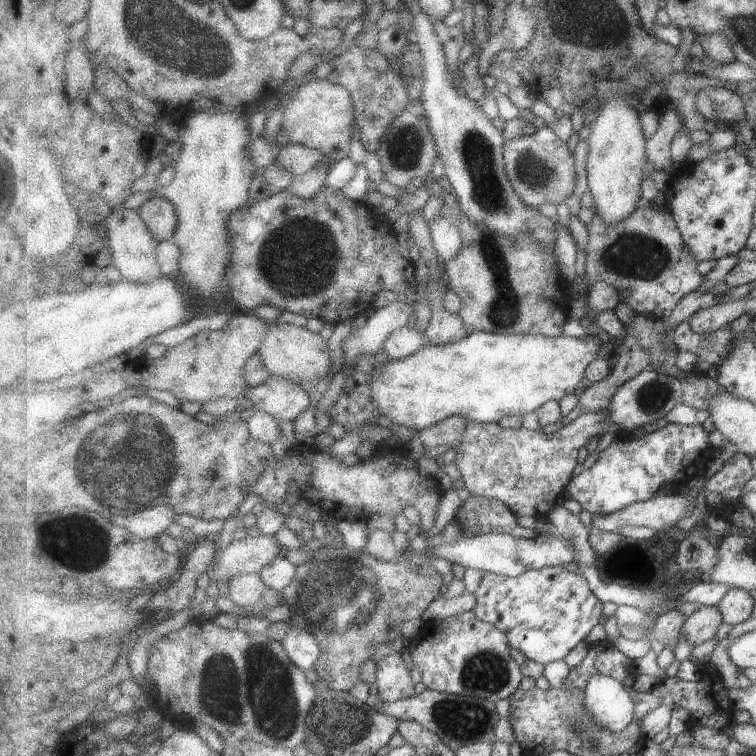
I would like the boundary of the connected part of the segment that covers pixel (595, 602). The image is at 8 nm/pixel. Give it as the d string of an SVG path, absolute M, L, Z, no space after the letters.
M562 565L546 567L511 577L498 573L484 573L481 587L476 593L475 613L481 619L495 624L508 634L511 645L520 650L527 658L549 665L565 658L590 636L590 632L600 624L604 616L604 602L596 596L588 579Z

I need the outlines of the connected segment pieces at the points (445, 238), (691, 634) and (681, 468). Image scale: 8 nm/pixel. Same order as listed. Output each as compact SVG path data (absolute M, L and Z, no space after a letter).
M440 217L432 220L432 234L437 246L437 253L444 263L460 256L463 248L463 228Z
M704 605L687 618L683 630L688 644L693 648L697 644L704 644L707 640L716 640L720 626L725 622L724 615L718 606Z
M669 422L662 429L648 433L638 440L635 440L633 436L629 437L628 440L615 440L607 449L603 450L591 469L577 473L571 480L569 494L565 498L573 497L581 504L584 510L594 515L615 513L616 511L627 509L636 503L649 501L650 498L654 498L658 494L662 486L666 486L666 484L676 486L678 472L680 472L680 482L684 480L684 485L690 482L691 478L704 478L710 460L714 458L714 454L716 454L718 449L712 445L710 438L712 438L710 432L704 428L702 423L682 425Z

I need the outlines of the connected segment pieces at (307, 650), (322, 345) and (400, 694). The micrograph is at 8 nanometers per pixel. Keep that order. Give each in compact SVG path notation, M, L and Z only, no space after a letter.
M296 628L296 630L290 630L282 641L292 662L301 669L308 670L318 664L324 646L316 639L315 631L306 632Z
M278 320L278 324L272 322L268 334L261 339L261 353L264 362L273 374L280 374L291 381L298 381L304 387L313 389L326 376L330 376L332 370L332 354L330 354L330 343L328 339L334 332L335 325L326 321L319 333L314 333L305 327L301 320L293 320L291 324Z
M391 653L378 662L378 680L374 692L388 702L396 702L418 694L416 684L412 680L412 672L400 654Z

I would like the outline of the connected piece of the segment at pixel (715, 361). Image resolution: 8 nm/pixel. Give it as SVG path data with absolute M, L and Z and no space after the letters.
M684 321L675 330L673 338L680 349L695 353L698 358L696 364L700 370L710 374L714 368L719 368L731 357L735 349L738 335L730 326L726 326L709 334L697 334L692 330L692 324Z

